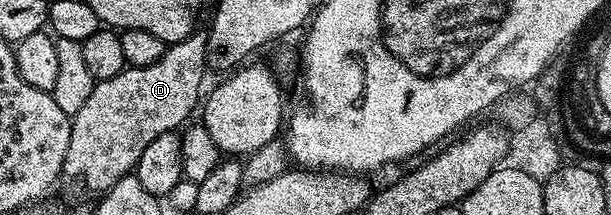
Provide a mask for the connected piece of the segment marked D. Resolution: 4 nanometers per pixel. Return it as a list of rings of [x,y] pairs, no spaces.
[[[200,27],[184,41],[169,44],[164,56],[152,65],[127,66],[125,70],[116,73],[116,77],[97,80],[87,103],[70,120],[68,153],[64,157],[61,178],[70,183],[82,183],[83,189],[96,197],[105,193],[112,185],[116,185],[120,177],[131,174],[149,142],[156,140],[161,133],[181,128],[188,121],[186,119],[190,113],[197,110],[202,97],[200,89],[208,66],[209,32]]]

